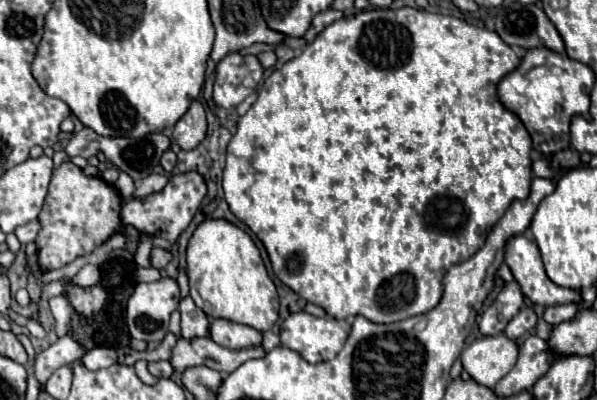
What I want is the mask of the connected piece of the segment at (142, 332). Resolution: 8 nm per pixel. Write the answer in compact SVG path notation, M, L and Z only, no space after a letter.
M172 277L136 285L128 299L126 323L134 339L162 341L168 333L170 315L178 309L180 287Z

